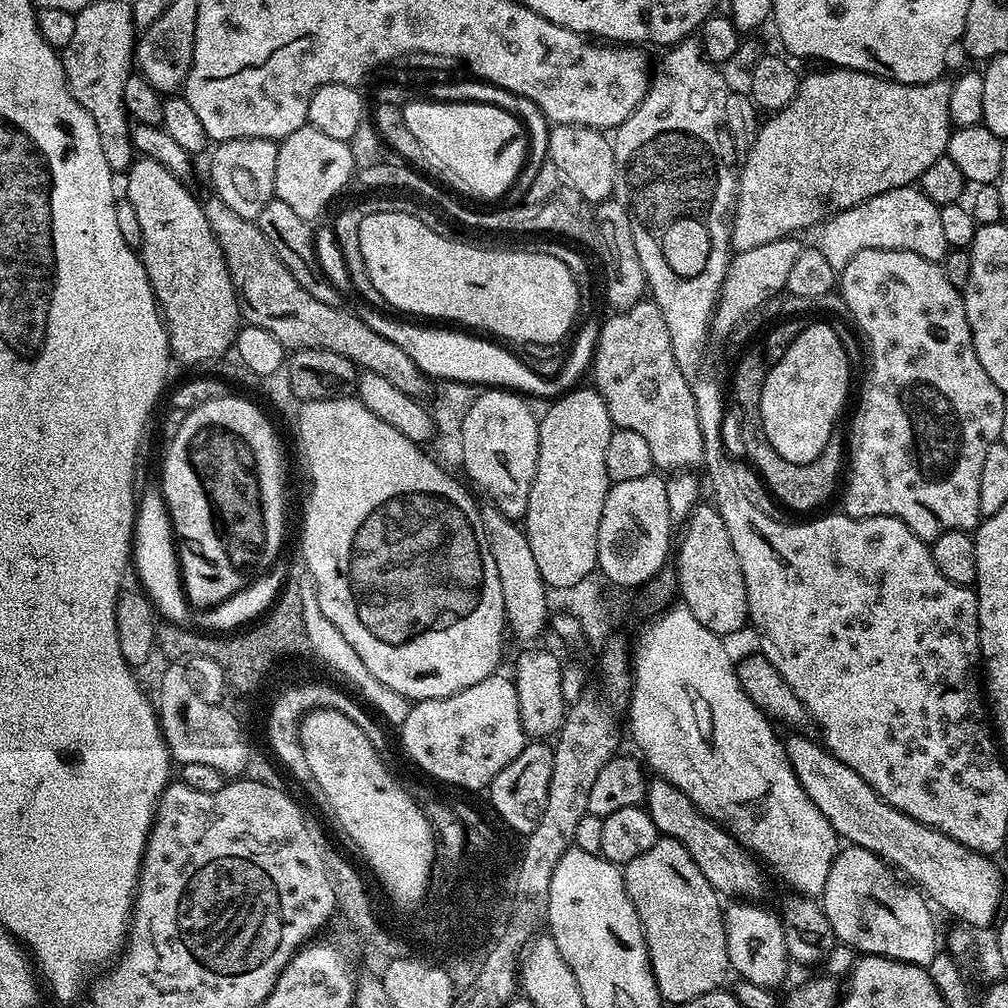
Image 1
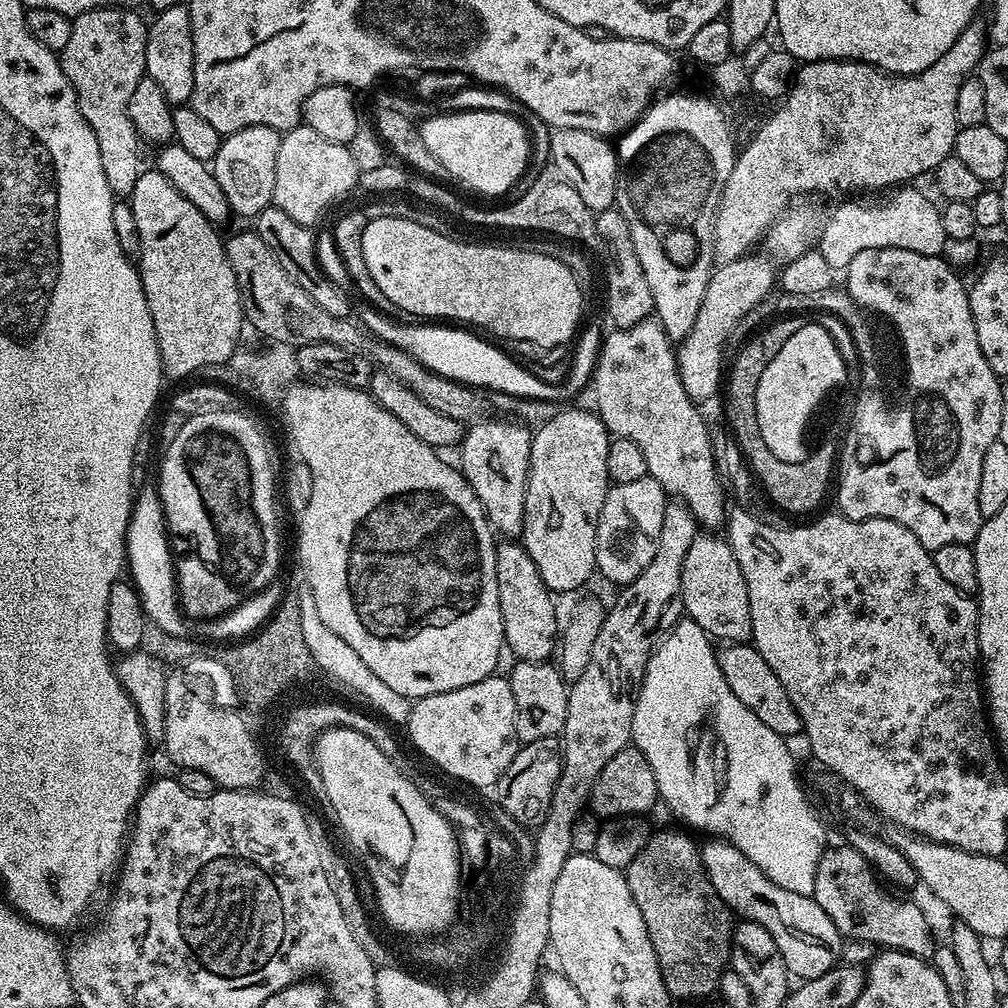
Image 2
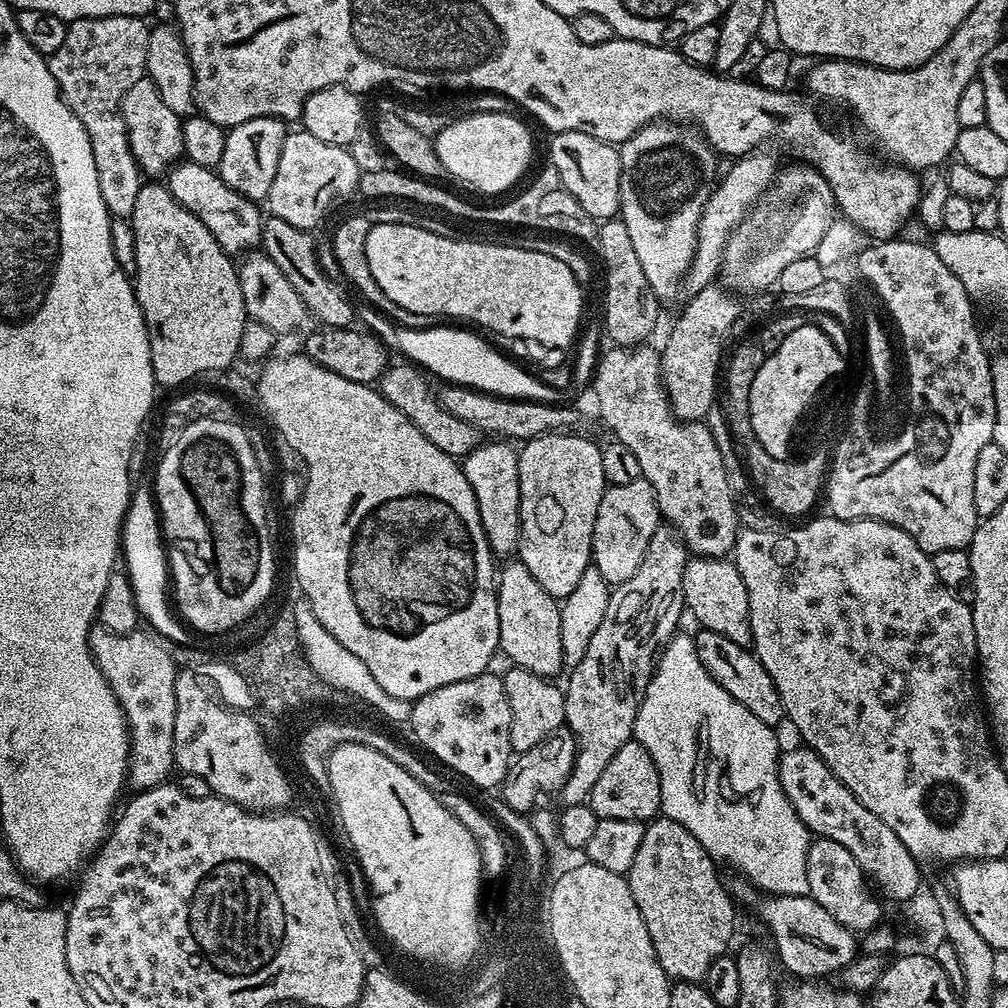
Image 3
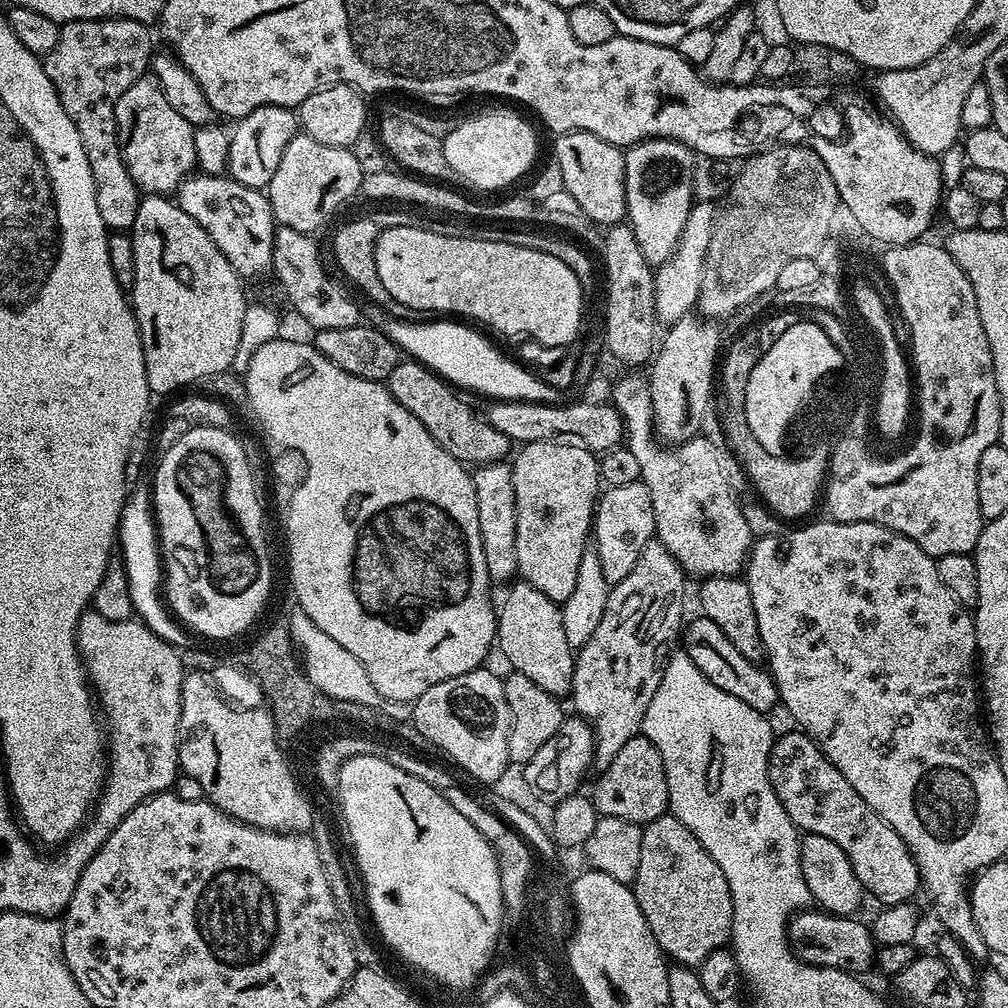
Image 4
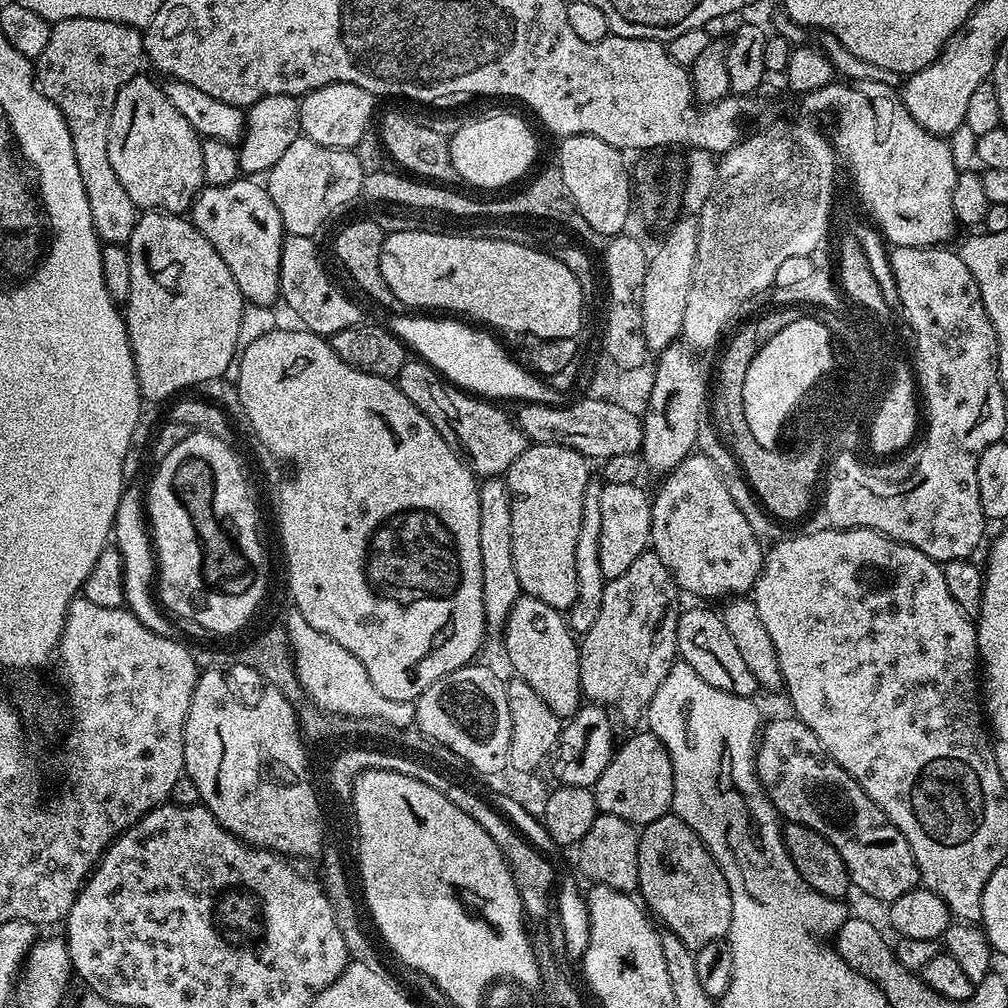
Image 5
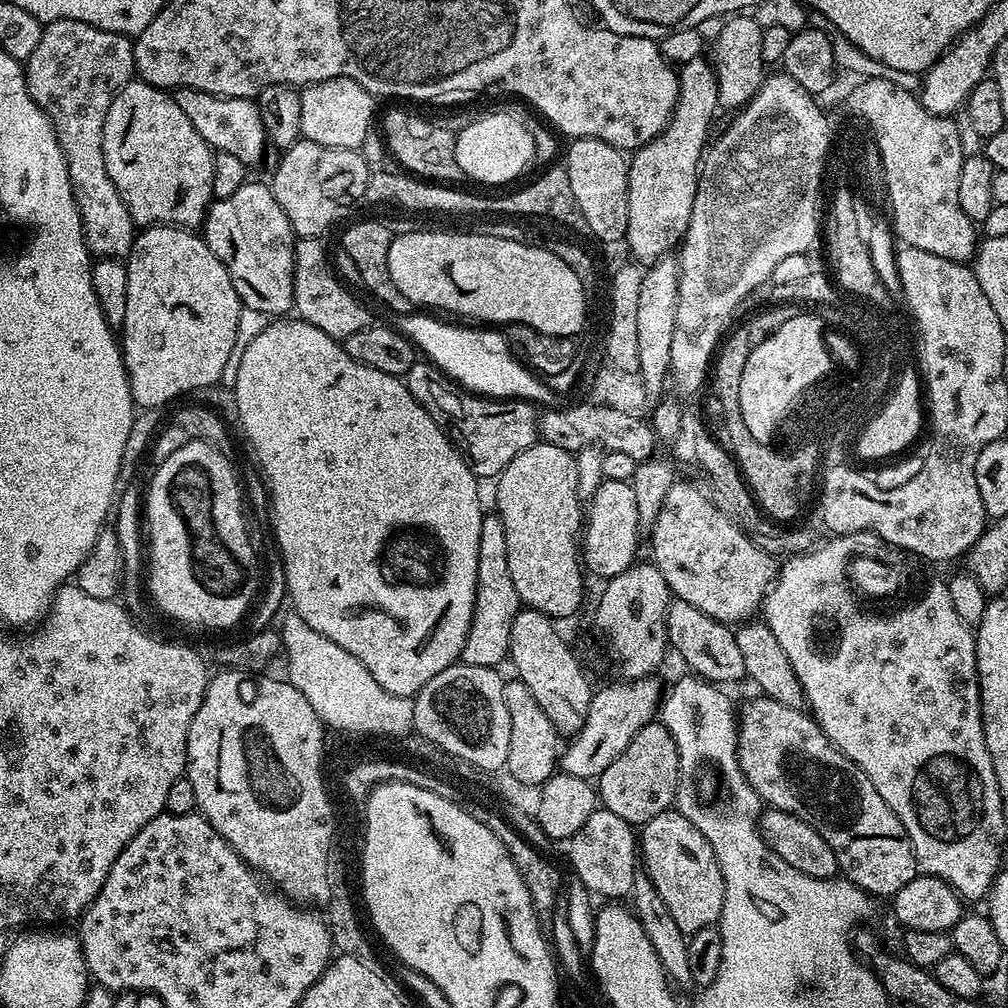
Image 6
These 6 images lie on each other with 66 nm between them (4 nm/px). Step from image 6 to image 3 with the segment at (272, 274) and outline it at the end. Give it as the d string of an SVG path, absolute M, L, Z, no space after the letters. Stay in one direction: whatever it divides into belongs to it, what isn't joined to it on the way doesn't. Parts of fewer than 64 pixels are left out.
M187 159L177 162L166 173L166 187L183 208L190 210L190 214L194 214L210 234L214 234L224 252L244 254L260 244L260 231L265 221L265 217L260 216L261 205L226 186L213 169L198 166Z

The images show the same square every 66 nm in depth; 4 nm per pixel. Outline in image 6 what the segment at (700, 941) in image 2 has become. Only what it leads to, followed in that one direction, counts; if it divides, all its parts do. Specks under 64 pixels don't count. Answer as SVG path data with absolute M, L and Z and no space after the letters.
M669 810L650 818L650 822L646 822L639 829L638 840L642 845L643 859L644 856L648 859L647 871L658 894L662 894L662 902L666 902L670 910L670 918L678 922L678 930L685 934L693 934L713 927L719 921L724 905L724 875L718 866L714 846L710 846L706 834L702 834L702 830L698 830L698 826L694 826L694 822L690 822L690 818L686 818L678 810Z

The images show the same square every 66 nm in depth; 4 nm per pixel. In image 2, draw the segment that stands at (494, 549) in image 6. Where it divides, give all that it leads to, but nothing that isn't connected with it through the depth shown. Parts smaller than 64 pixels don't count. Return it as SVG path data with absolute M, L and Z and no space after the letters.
M481 418L464 433L459 445L458 467L474 490L489 524L501 537L520 538L524 535L526 486L530 470L532 432L512 420Z

